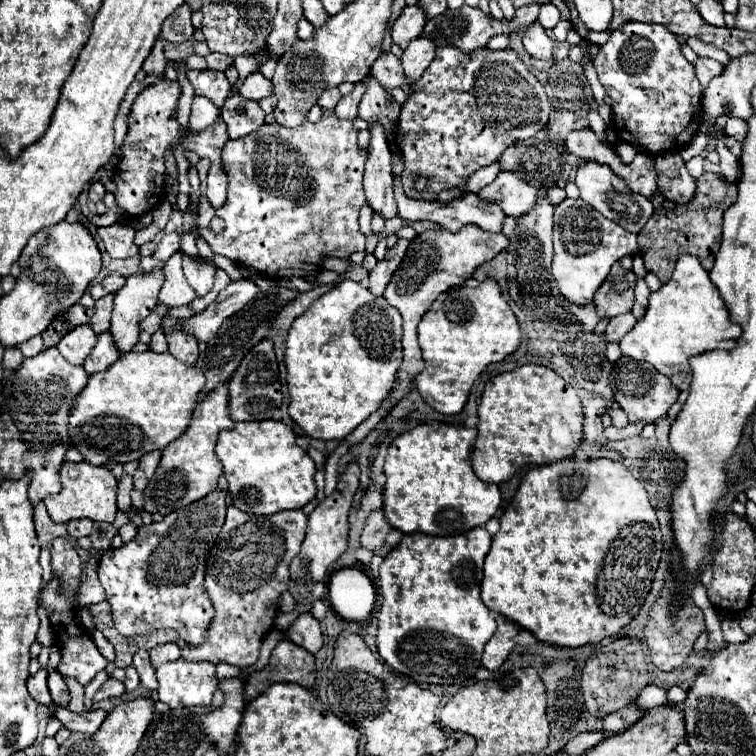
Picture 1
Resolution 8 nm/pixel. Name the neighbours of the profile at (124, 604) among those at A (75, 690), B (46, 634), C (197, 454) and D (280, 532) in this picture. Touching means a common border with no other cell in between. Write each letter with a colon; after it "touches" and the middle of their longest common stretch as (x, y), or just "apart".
A: apart
B: apart
C: touches (192, 501)
D: touches (205, 588)

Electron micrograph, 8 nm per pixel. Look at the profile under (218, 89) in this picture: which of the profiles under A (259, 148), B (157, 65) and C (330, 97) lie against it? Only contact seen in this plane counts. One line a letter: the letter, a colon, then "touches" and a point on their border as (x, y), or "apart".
A: apart
B: apart
C: apart

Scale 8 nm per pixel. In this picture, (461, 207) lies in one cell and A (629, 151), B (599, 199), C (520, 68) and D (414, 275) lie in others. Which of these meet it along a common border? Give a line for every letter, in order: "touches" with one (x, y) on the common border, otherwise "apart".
A: apart
B: apart
C: touches (411, 196)
D: touches (472, 224)

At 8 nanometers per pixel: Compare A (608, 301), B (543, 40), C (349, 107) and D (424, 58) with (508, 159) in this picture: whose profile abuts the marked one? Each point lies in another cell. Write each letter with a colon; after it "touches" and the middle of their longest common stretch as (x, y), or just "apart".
A: apart
B: apart
C: apart
D: apart

